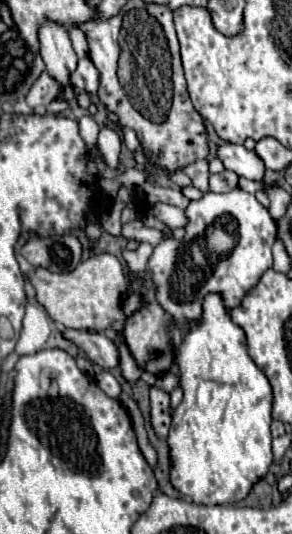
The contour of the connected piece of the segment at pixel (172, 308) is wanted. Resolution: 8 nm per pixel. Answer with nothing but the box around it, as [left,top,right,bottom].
[148,188,276,324]

